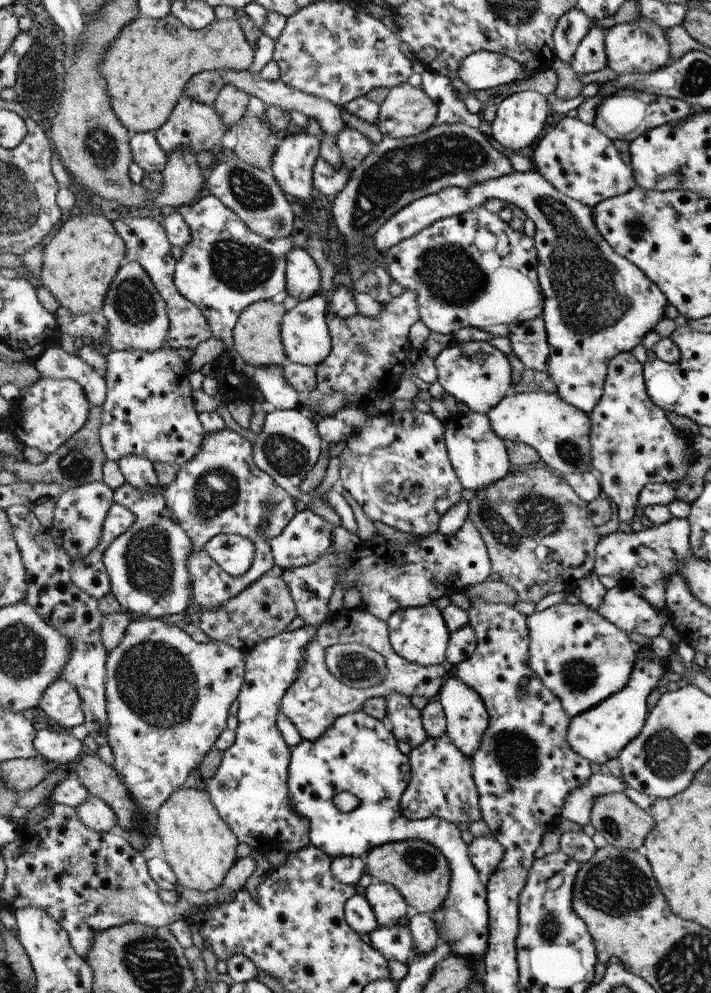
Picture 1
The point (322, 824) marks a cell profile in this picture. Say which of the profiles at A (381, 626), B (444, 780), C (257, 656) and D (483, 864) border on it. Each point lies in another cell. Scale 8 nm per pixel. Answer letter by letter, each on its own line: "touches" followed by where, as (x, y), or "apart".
A: touches (330, 727)
B: touches (402, 796)
C: touches (302, 817)
D: touches (468, 852)

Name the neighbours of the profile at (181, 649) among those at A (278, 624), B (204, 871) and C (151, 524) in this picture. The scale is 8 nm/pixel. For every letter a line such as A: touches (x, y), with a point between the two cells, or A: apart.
A: touches (229, 644)
B: touches (165, 802)
C: touches (142, 616)

